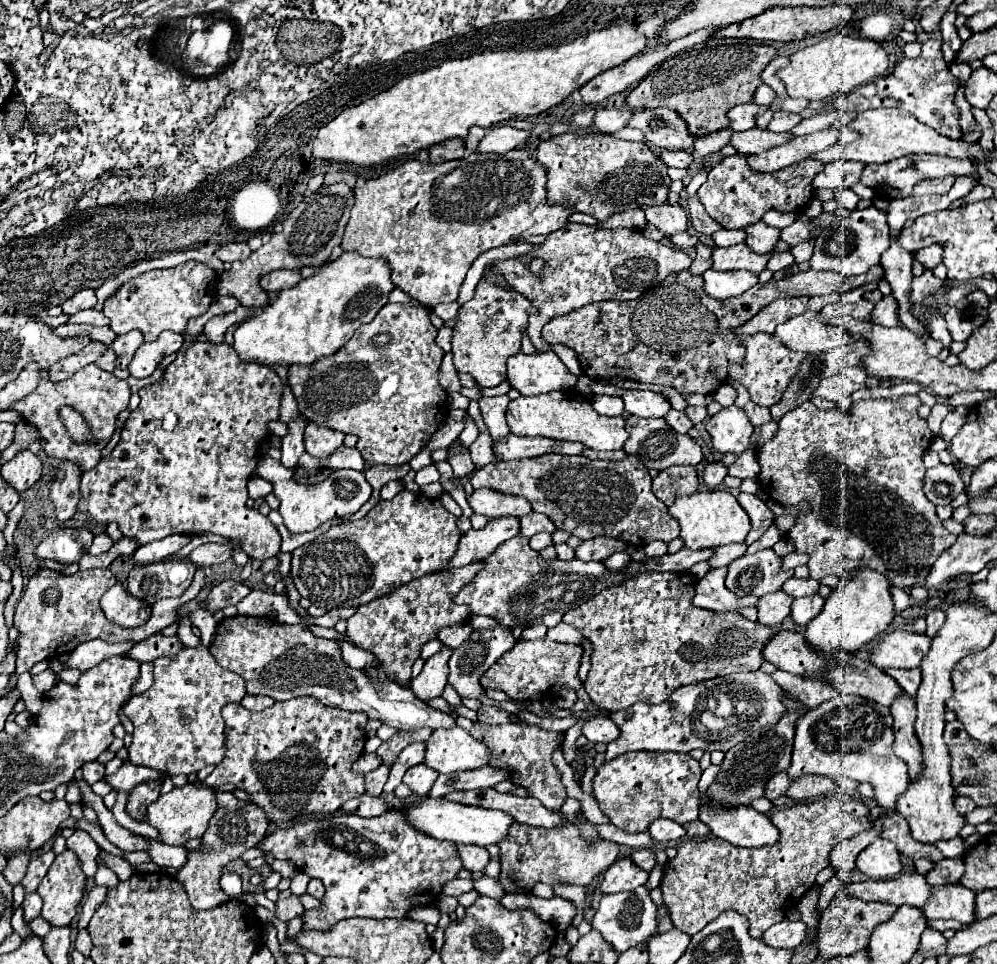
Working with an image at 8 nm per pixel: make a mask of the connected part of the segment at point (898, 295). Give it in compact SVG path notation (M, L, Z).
M891 240L889 250L885 252L885 260L881 260L881 266L885 268L885 280L891 284L891 294L899 306L899 320L903 322L905 328L909 328L915 336L925 338L927 332L923 330L923 326L919 324L917 318L913 318L911 314L911 296L909 296L909 288L913 282L913 272L911 272L911 262L913 256L909 252L905 252L897 240Z

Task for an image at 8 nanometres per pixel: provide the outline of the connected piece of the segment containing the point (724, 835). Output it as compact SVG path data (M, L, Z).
M711 764L711 766L703 772L703 776L701 776L701 780L699 780L699 790L701 790L701 810L699 810L699 820L701 820L703 824L707 824L707 826L711 828L711 832L713 832L717 838L727 840L727 842L731 842L731 844L735 844L735 846L759 848L759 846L769 846L769 844L775 844L781 836L779 836L779 830L777 830L777 828L773 826L773 822L769 820L769 816L759 814L759 812L757 812L757 810L753 810L753 808L711 810L711 808L707 808L707 806L705 806L705 802L707 802L705 790L707 790L707 786L715 780L717 772L719 772L719 766Z

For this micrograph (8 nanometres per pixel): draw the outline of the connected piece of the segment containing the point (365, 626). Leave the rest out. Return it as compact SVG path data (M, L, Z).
M475 560L461 568L441 570L421 580L413 580L405 588L391 592L389 596L381 596L365 606L359 606L357 612L347 620L347 636L349 640L375 654L377 664L363 668L363 672L371 680L391 680L401 684L403 688L409 684L409 668L421 654L421 646L437 640L437 634L445 626L457 626L469 622L469 608L455 604L455 596L475 580L479 570L485 568L483 560Z

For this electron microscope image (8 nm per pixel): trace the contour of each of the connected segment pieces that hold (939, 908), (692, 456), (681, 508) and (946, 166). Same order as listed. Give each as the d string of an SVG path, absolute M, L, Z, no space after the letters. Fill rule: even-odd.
M961 884L935 886L933 900L923 908L927 920L959 920L961 924L975 922L975 894ZM965 918L965 920L961 920Z
M629 416L625 420L625 428L629 432L629 438L623 446L623 450L627 454L633 454L637 456L647 468L655 468L655 470L665 470L669 466L675 466L675 464L691 464L691 466L697 466L701 462L701 446L697 442L693 442L691 436L685 436L685 434L679 434L675 432L669 424L665 424L665 418L649 418L649 420L643 420L643 418L637 418L637 416Z
M705 490L705 492L695 492L691 496L681 496L669 508L669 514L679 522L681 526L679 538L683 540L685 548L691 550L745 542L745 536L751 530L751 520L747 512L737 504L737 498L733 494L723 490Z
M941 156L925 158L901 158L893 164L869 164L861 176L865 186L889 184L901 192L901 196L911 196L913 186L925 178L945 178L945 176L971 176L979 182L979 170L969 160L949 160Z

